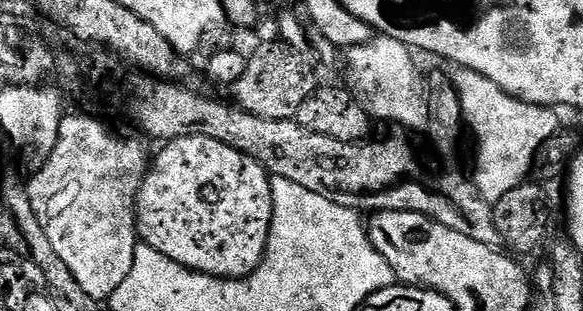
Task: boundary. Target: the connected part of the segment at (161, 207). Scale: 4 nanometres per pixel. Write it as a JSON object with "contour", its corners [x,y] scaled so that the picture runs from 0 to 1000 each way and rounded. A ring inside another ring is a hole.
{"contour":[[[328,441],[326,447],[305,447],[286,457],[274,495],[266,495],[257,540],[247,559],[247,582],[240,592],[240,611],[233,630],[233,743],[238,772],[245,785],[264,794],[285,833],[305,846],[319,865],[329,865],[334,878],[352,878],[360,891],[389,891],[403,897],[407,891],[425,891],[444,859],[453,830],[456,781],[463,756],[463,717],[467,714],[467,569],[458,543],[448,537],[436,511],[401,486],[401,473],[388,473],[388,460],[374,460],[374,447],[346,447],[345,441]]]}

